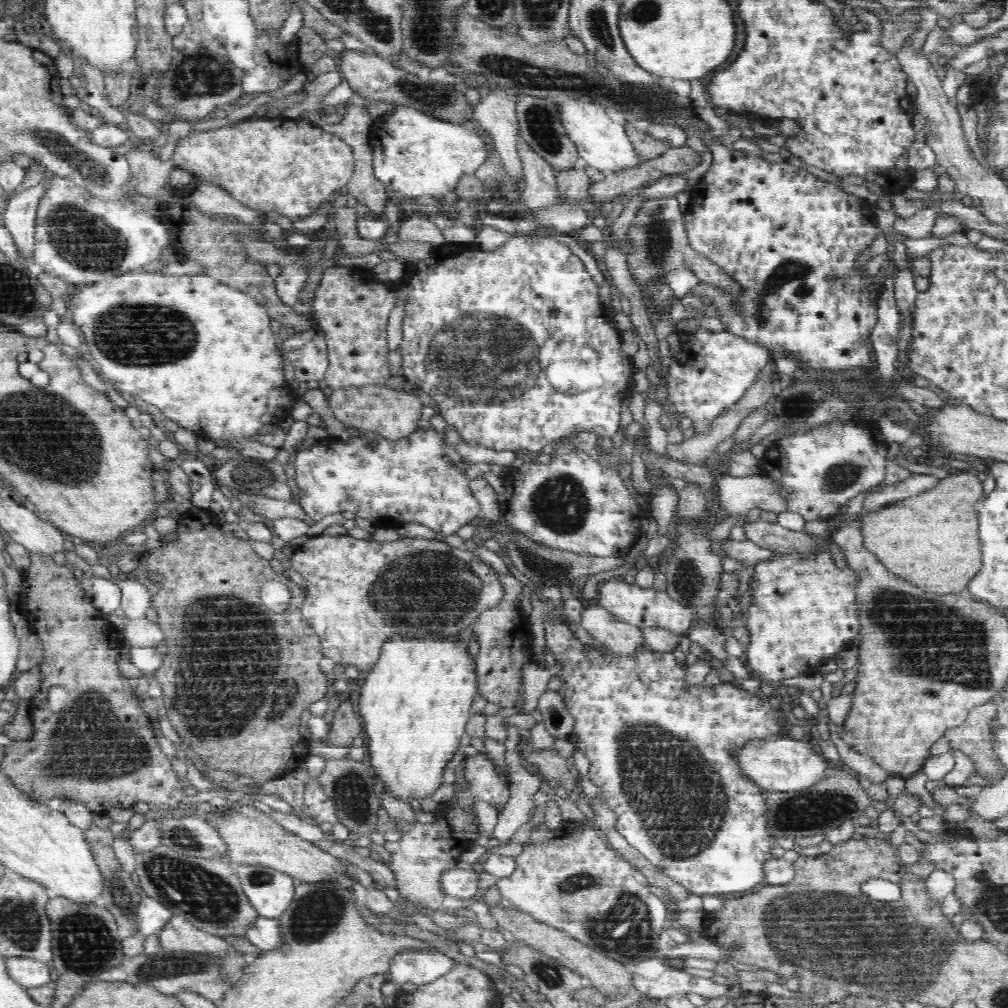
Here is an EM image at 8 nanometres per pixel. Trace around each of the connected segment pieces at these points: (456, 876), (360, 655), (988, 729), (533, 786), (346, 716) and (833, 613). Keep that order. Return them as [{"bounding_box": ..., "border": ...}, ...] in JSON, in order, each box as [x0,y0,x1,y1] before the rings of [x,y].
[{"bounding_box":[440,868,480,902],"border":[[[452,868],[446,870],[440,876],[440,887],[442,893],[448,895],[457,901],[465,902],[473,898],[478,892],[478,883],[480,883],[477,872],[473,870],[464,870],[464,868]]]},{"bounding_box":[289,534,504,673],"border":[[[320,534],[309,538],[302,546],[296,548],[289,562],[291,568],[299,572],[307,582],[307,592],[305,599],[301,606],[301,614],[303,620],[315,630],[319,636],[322,645],[323,656],[332,658],[338,665],[352,665],[356,666],[362,672],[370,673],[372,666],[378,662],[379,654],[381,653],[382,644],[386,640],[404,637],[405,639],[450,639],[457,637],[460,630],[463,628],[472,627],[478,622],[479,616],[494,608],[502,600],[504,589],[498,578],[498,572],[486,565],[481,559],[471,553],[471,547],[465,551],[458,548],[451,548],[444,541],[439,542],[438,539],[426,540],[426,538],[401,538],[396,542],[368,542],[368,540],[358,540],[352,536],[328,536]]]},{"bounding_box":[943,701,1007,781],"border":[[[992,701],[973,706],[960,726],[949,728],[943,735],[948,738],[952,750],[961,750],[969,756],[976,772],[990,780],[999,781],[1007,770],[992,747],[996,710]]]},{"bounding_box":[493,726,540,842],"border":[[[516,726],[506,727],[506,740],[504,741],[505,761],[509,764],[509,779],[512,780],[510,798],[498,813],[497,824],[493,836],[500,842],[508,842],[516,834],[522,824],[530,823],[534,818],[534,794],[539,790],[540,778],[530,773],[526,760],[520,755],[516,746],[520,742],[520,734]]]},{"bounding_box":[322,695,363,746],"border":[[[345,695],[336,710],[333,726],[329,728],[329,733],[322,741],[330,746],[348,746],[357,736],[362,735],[363,722],[360,720],[359,713],[350,703],[349,695]]]},{"bounding_box":[739,539,862,685],"border":[[[817,539],[810,540],[811,547],[816,547],[816,551],[811,550],[811,548],[806,548],[804,552],[799,553],[776,553],[773,551],[771,557],[753,565],[753,580],[755,580],[755,582],[751,584],[751,588],[753,588],[753,595],[751,598],[753,599],[749,602],[752,606],[750,606],[748,612],[739,610],[741,617],[744,618],[743,626],[749,630],[749,643],[747,647],[745,647],[746,658],[748,658],[747,669],[760,680],[768,681],[774,685],[781,685],[782,682],[787,679],[792,679],[798,676],[798,674],[805,674],[812,672],[812,670],[818,670],[818,668],[826,662],[826,658],[832,658],[834,654],[838,654],[838,652],[849,647],[851,640],[856,638],[860,632],[858,584],[859,579],[862,577],[860,577],[858,571],[853,569],[850,565],[842,569],[836,566],[834,559],[832,559],[828,551],[829,547],[826,542]]]}]

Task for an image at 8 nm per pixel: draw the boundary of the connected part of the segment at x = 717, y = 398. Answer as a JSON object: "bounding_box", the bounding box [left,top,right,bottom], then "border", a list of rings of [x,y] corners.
{"bounding_box":[667,328,773,435],"border":[[[698,328],[694,332],[680,333],[680,350],[670,352],[672,364],[667,378],[669,403],[681,415],[692,420],[695,435],[707,435],[711,425],[744,397],[757,379],[758,371],[773,359],[768,349],[730,334]]]}

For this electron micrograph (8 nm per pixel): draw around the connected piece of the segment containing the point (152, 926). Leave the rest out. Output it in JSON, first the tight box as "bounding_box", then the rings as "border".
{"bounding_box":[134,897,171,938],"border":[[[146,897],[141,900],[137,916],[134,918],[137,933],[144,938],[156,935],[165,928],[171,918],[171,911],[162,902]]]}

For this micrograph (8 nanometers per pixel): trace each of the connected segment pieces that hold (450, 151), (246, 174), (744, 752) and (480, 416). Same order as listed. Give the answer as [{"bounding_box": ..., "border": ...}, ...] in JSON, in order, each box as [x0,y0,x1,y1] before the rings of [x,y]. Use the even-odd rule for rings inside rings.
[{"bounding_box":[370,105,488,200],"border":[[[402,105],[398,106],[398,108],[394,111],[394,114],[389,116],[389,119],[386,119],[385,121],[382,121],[382,119],[374,120],[370,135],[371,145],[373,148],[374,176],[376,179],[380,180],[380,182],[384,183],[388,187],[389,191],[395,192],[395,194],[410,200],[421,196],[444,197],[445,195],[448,195],[449,192],[455,192],[458,181],[466,178],[472,178],[475,170],[488,158],[488,148],[486,147],[486,143],[484,143],[484,140],[474,129],[468,128],[467,125],[452,124],[450,122],[446,122],[445,120],[436,120],[436,118],[432,118],[419,110]]]},{"bounding_box":[170,114,355,221],"border":[[[290,114],[285,117],[248,118],[233,125],[198,133],[191,130],[179,139],[170,159],[173,167],[183,168],[194,177],[219,184],[230,197],[244,206],[260,214],[278,212],[291,221],[314,214],[334,192],[348,188],[355,167],[352,147],[345,145],[339,138],[331,137],[308,120]]]},{"bounding_box":[733,734,831,792],"border":[[[788,734],[749,738],[733,751],[742,775],[764,791],[788,792],[810,788],[824,776],[826,767],[831,765],[806,739],[797,741],[788,737]]]},{"bounding_box":[394,233,636,457],"border":[[[527,233],[516,234],[510,240],[507,240],[502,246],[491,250],[490,252],[478,248],[476,242],[468,244],[446,243],[446,246],[440,246],[436,250],[431,250],[428,260],[418,260],[412,262],[408,272],[418,272],[414,282],[408,282],[408,288],[394,290],[398,296],[398,304],[403,306],[406,316],[402,322],[402,344],[398,350],[402,354],[403,376],[408,378],[408,382],[416,384],[421,389],[423,396],[432,396],[432,400],[438,404],[440,416],[456,428],[456,432],[466,438],[470,445],[486,446],[486,448],[496,451],[510,450],[518,451],[526,449],[531,452],[531,457],[546,451],[546,448],[553,442],[563,440],[565,436],[570,436],[574,432],[591,431],[596,435],[608,437],[613,440],[619,440],[620,432],[620,412],[621,404],[624,399],[630,396],[629,385],[636,368],[631,361],[631,357],[622,351],[622,341],[620,332],[618,332],[613,323],[612,317],[606,313],[606,307],[598,301],[599,287],[596,285],[592,274],[586,269],[584,262],[570,251],[565,243],[558,242],[551,237],[530,237]],[[572,338],[574,344],[578,346],[590,346],[598,352],[600,362],[604,366],[606,382],[608,382],[608,394],[582,394],[566,395],[556,390],[546,378],[546,367],[550,364],[550,354],[558,348],[556,342]]]}]

